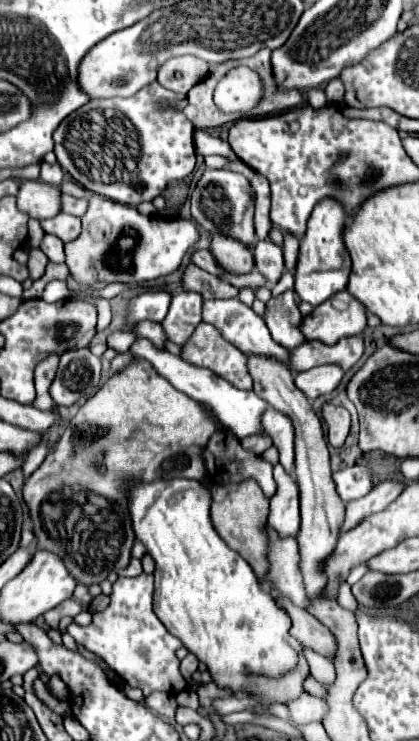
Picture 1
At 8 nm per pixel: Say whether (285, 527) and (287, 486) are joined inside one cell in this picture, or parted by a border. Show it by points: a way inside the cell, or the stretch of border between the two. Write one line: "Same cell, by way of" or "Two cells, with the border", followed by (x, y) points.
Same cell, by way of (278, 518)

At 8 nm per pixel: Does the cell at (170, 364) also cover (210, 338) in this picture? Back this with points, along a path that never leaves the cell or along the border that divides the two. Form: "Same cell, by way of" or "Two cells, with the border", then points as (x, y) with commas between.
Two cells, with the border (181, 356), (184, 361), (213, 371), (216, 375), (226, 379), (228, 383), (232, 383), (237, 388), (253, 390)

